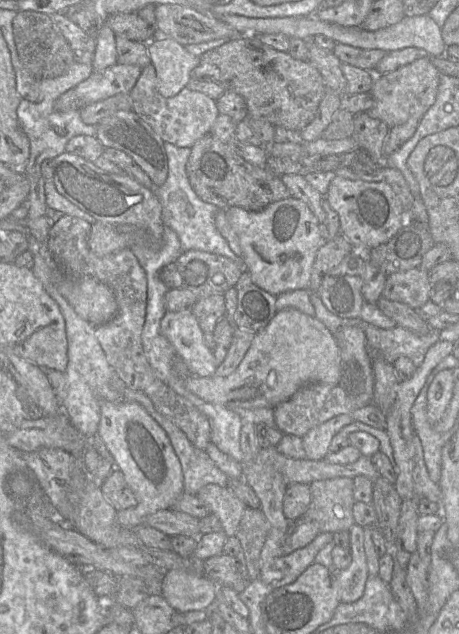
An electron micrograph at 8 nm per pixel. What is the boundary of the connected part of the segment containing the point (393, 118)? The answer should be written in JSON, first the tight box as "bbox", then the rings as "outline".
{"bbox":[367,55,440,128],"outline":[[[428,55],[395,71],[376,75],[370,91],[374,105],[367,113],[390,128],[404,124],[410,118],[422,118],[436,100],[440,76]]]}

